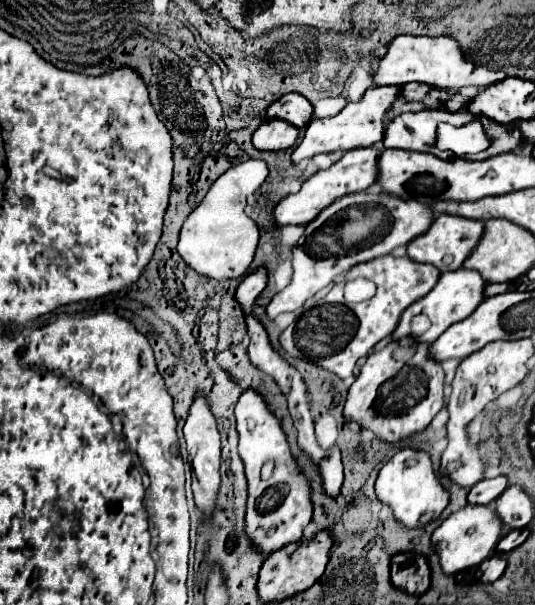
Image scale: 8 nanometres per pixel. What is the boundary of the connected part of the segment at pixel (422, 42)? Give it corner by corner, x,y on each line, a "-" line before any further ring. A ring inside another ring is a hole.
396,36
382,58
378,58
378,70
372,74
374,86
402,86
408,82
428,84
438,90
458,90
464,86
488,86
496,80
502,80
502,72
486,70
484,66
474,66
466,62
458,44
448,38
424,38
424,36

